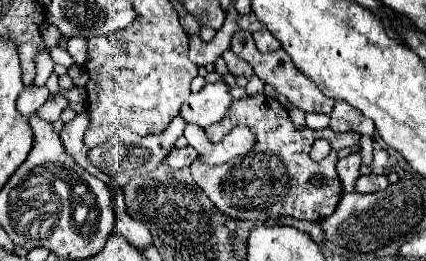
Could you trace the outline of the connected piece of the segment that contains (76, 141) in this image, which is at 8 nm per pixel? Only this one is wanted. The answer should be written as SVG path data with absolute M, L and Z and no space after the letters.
M83 112L83 114L77 114L75 120L63 124L63 130L59 132L59 136L61 136L61 142L63 142L63 146L65 146L65 152L71 154L73 160L75 160L79 166L83 166L87 172L91 172L93 176L97 176L99 180L103 180L107 186L113 188L113 178L109 178L109 176L107 176L105 172L101 172L101 170L97 170L97 168L91 164L89 156L87 156L87 154L89 154L89 148L85 148L85 144L83 144L83 134L85 134L87 128L89 128L89 116L87 116L85 112Z

